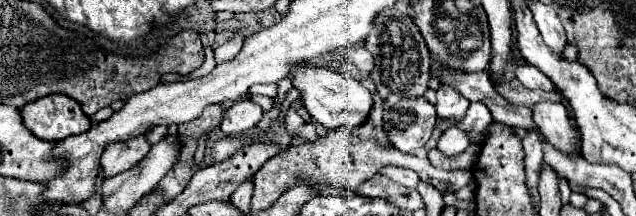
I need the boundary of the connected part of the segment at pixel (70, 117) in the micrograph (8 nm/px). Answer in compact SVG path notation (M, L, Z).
M53 94L39 98L21 108L23 124L39 138L49 142L59 142L67 136L81 134L91 128L91 118L87 118L73 98L65 94Z

